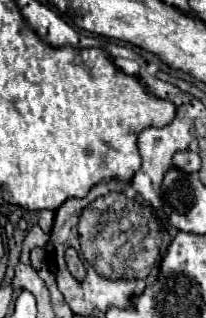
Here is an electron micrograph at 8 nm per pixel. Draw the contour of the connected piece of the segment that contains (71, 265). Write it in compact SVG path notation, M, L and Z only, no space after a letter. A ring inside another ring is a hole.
M67 248L67 252L65 252L65 262L67 262L67 268L69 268L71 276L73 276L75 280L79 280L79 282L81 282L81 280L85 278L85 266L83 266L83 262L79 260L77 250Z

